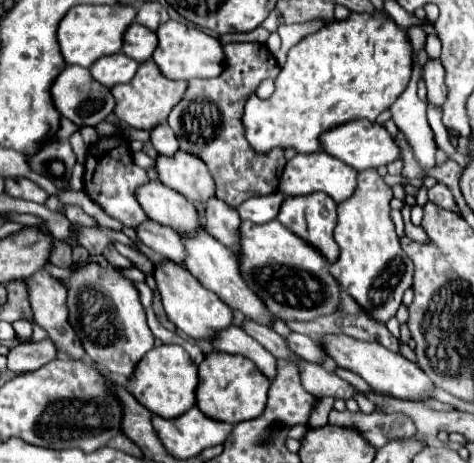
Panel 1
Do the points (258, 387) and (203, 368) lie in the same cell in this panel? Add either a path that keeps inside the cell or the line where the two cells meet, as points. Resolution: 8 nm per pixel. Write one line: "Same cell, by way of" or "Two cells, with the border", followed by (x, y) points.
Same cell, by way of (241, 383), (222, 395)

